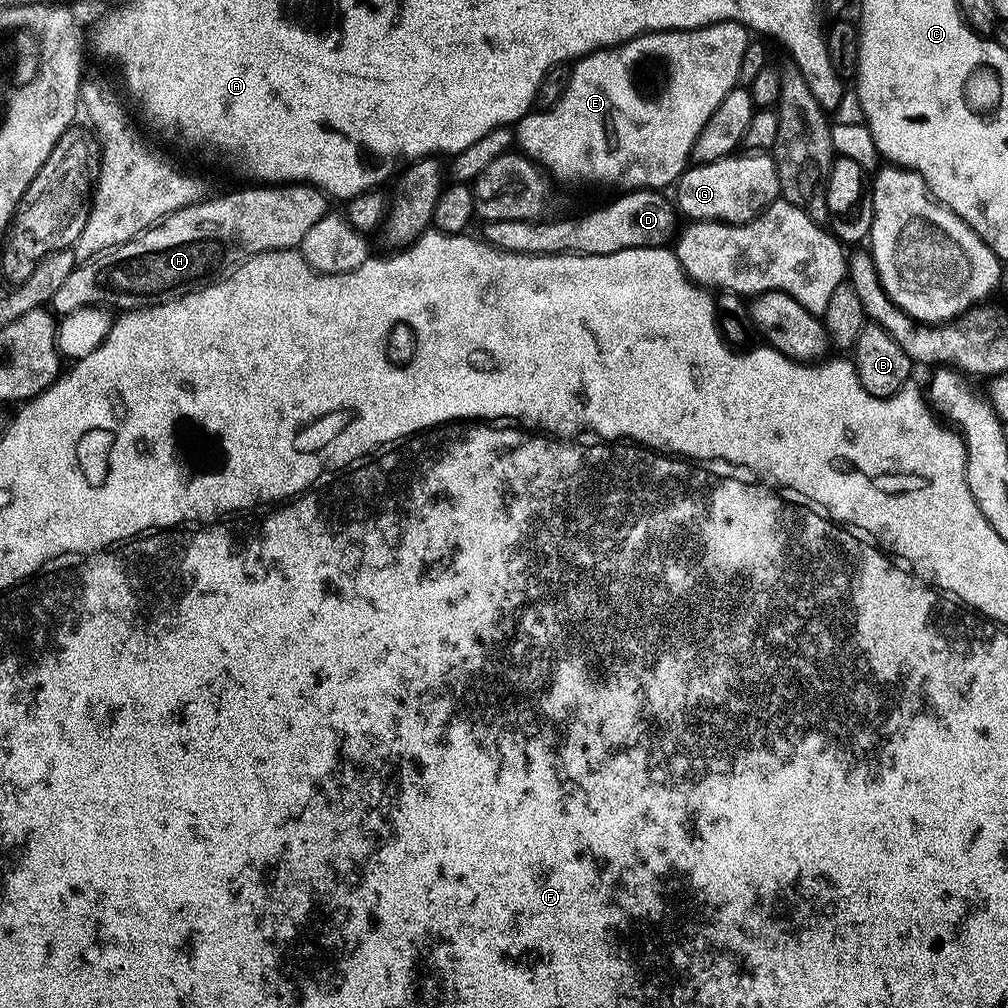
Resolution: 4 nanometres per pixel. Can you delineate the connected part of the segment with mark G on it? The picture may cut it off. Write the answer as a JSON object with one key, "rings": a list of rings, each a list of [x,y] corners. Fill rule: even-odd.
{"rings":[[[737,154],[728,156],[722,162],[698,164],[689,167],[688,171],[674,185],[674,203],[681,217],[689,216],[692,222],[711,222],[713,224],[749,224],[757,220],[766,209],[781,199],[780,179],[776,161],[768,154]]]}

